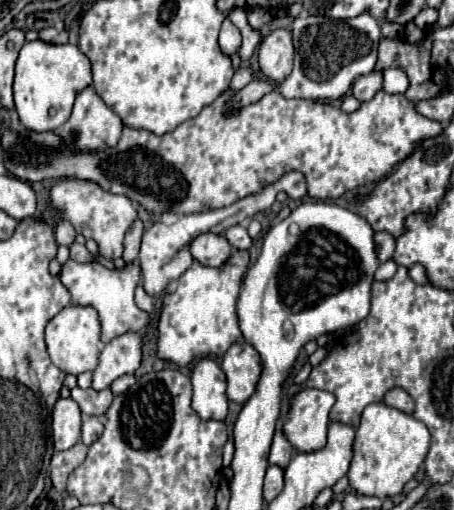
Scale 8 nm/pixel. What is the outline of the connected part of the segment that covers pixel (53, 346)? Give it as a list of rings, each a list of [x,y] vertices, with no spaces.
[[[66,306],[46,326],[46,344],[50,360],[66,374],[82,374],[98,366],[100,356],[100,320],[98,312],[90,306]]]

